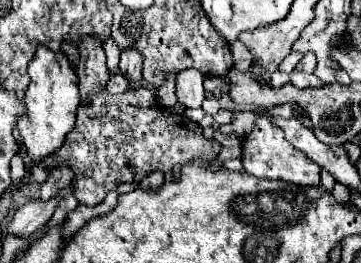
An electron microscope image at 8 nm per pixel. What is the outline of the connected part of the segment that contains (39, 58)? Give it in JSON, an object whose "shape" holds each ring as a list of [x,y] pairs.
{"shape":[[[40,47],[36,51],[34,59],[28,65],[28,75],[30,75],[30,85],[24,97],[28,109],[28,121],[20,119],[18,129],[30,161],[42,161],[42,157],[48,157],[56,149],[60,149],[66,133],[74,129],[76,111],[80,107],[78,77],[70,67],[68,57],[64,53],[54,53],[48,47]]]}

